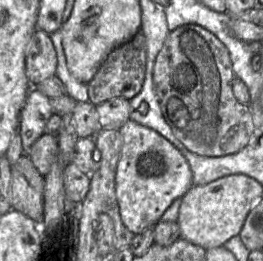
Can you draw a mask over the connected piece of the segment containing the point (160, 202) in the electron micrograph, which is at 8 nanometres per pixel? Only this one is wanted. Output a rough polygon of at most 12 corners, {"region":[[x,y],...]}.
{"region":[[128,119],[115,193],[124,225],[153,228],[193,186],[181,152]]}

